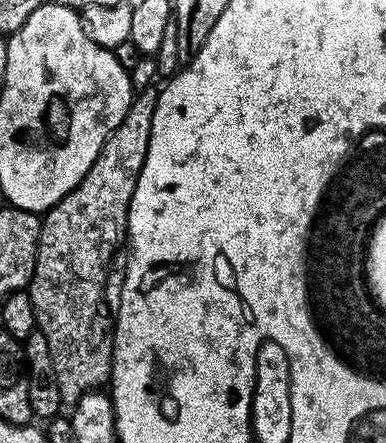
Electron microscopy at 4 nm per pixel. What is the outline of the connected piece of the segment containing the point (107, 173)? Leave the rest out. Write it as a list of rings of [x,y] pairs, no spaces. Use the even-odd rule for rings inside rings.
[[[155,87],[146,88],[143,92],[136,92],[131,101],[131,106],[125,113],[125,117],[118,123],[116,130],[113,131],[107,139],[104,146],[101,147],[100,153],[93,160],[93,165],[89,167],[89,171],[84,175],[79,183],[60,201],[42,214],[41,235],[39,236],[39,246],[37,247],[37,259],[35,260],[35,270],[31,276],[31,284],[29,292],[31,294],[31,302],[33,303],[33,311],[35,312],[35,323],[38,332],[45,335],[45,339],[49,342],[49,352],[53,355],[53,371],[55,372],[55,382],[61,391],[61,399],[64,406],[73,407],[81,399],[81,395],[85,395],[88,391],[98,390],[100,387],[108,384],[111,376],[111,342],[113,340],[113,313],[109,308],[107,310],[107,269],[106,265],[110,263],[111,256],[115,253],[115,248],[120,244],[124,244],[127,235],[127,216],[129,215],[129,203],[133,199],[133,191],[137,187],[137,179],[143,170],[145,163],[145,155],[149,151],[149,143],[151,142],[151,132],[153,131],[153,119],[155,118],[155,108],[157,107],[157,99],[159,98],[159,89]]]

